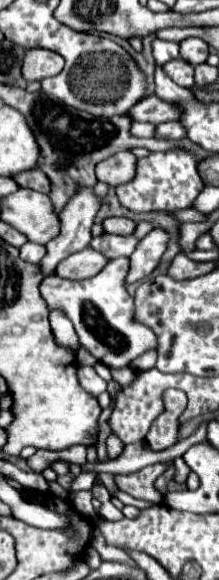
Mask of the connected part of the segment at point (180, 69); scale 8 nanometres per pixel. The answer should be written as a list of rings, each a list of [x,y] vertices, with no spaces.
[[[174,59],[174,61],[166,63],[166,65],[162,65],[162,69],[180,87],[190,89],[194,85],[194,67],[190,63],[186,63],[184,59]]]

